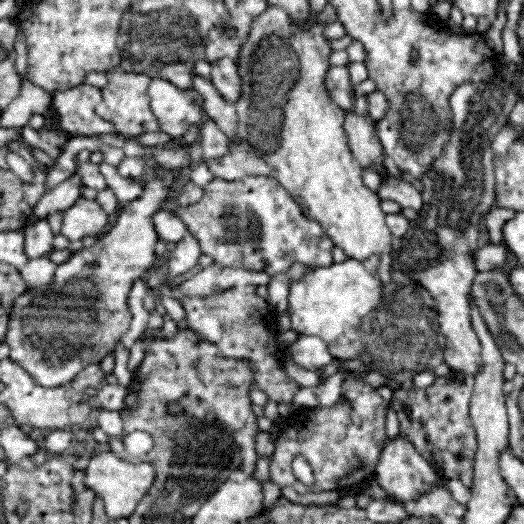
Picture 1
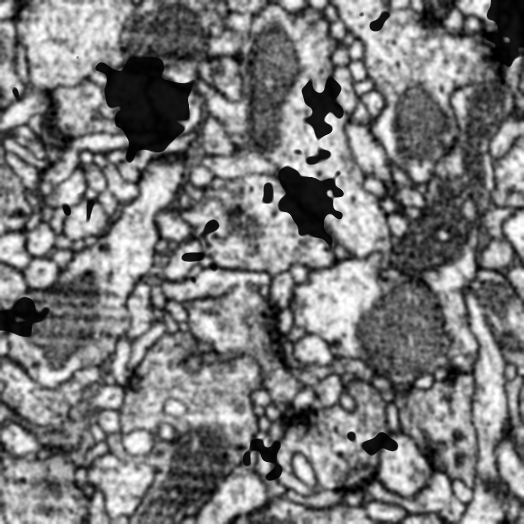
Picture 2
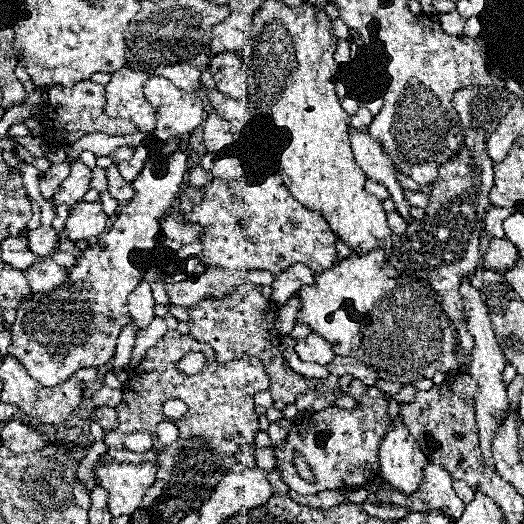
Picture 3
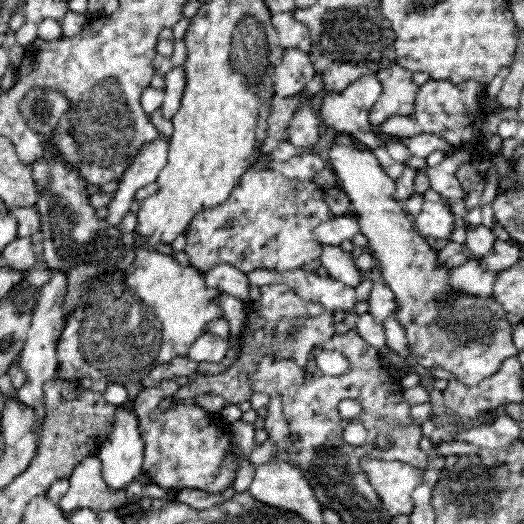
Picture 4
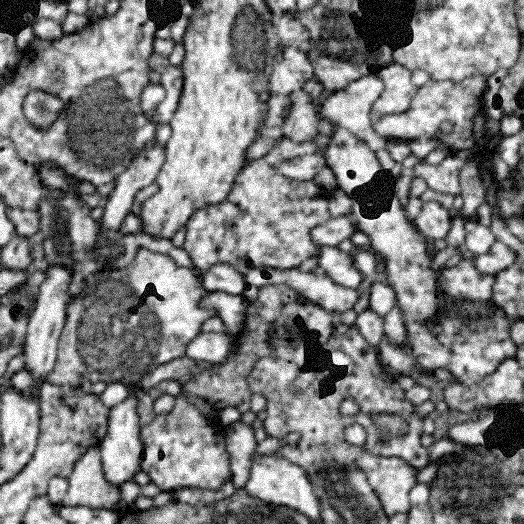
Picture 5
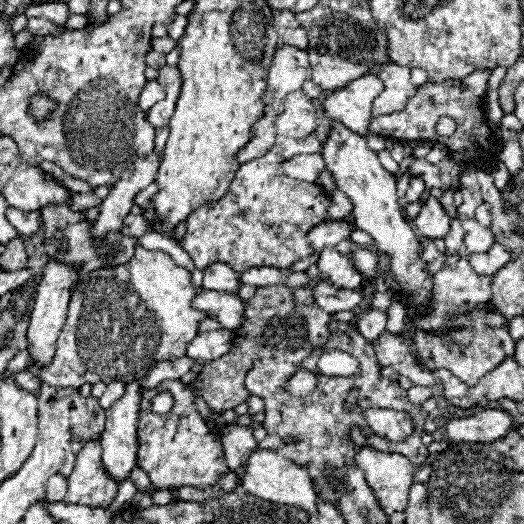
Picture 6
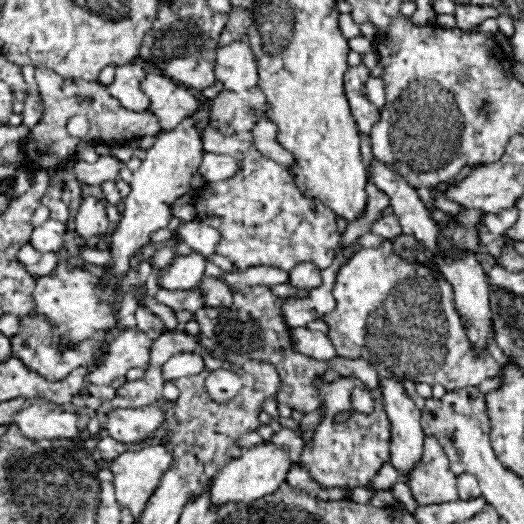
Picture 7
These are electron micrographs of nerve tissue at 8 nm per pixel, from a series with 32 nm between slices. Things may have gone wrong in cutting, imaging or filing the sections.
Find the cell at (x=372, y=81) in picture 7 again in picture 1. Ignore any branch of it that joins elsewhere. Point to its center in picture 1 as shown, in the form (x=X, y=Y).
(x=377, y=105)

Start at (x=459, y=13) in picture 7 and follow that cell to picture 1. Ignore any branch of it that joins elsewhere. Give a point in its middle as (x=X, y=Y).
(x=475, y=1)

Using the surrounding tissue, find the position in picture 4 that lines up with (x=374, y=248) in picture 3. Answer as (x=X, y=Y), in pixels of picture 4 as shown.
(x=149, y=248)

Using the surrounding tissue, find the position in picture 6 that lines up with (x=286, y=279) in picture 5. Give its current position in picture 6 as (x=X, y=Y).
(x=286, y=279)

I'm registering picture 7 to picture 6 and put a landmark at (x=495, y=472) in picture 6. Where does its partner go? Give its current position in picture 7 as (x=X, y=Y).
(x=28, y=472)

